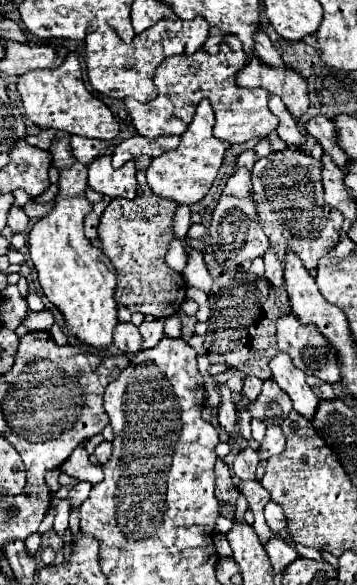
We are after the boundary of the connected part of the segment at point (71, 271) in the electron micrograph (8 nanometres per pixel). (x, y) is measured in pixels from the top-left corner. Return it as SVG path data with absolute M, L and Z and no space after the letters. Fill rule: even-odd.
M59 132L51 142L53 166L59 168L59 194L53 210L43 216L29 232L29 254L37 270L37 280L49 302L63 314L67 330L97 350L105 350L113 344L113 330L117 320L115 302L115 272L109 258L95 248L83 234L83 218L91 210L91 202L85 198L87 168L75 160L69 134Z

